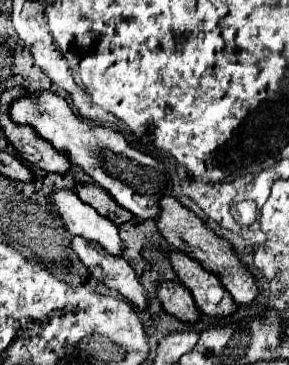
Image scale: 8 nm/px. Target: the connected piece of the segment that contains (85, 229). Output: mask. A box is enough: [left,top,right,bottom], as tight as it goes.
[48,189,122,255]

